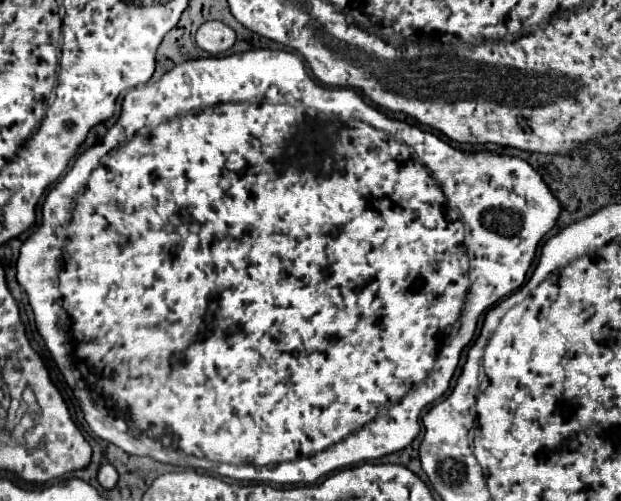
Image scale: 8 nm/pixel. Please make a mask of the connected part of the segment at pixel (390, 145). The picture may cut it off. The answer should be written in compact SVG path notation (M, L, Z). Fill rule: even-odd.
M256 49L256 51L226 55L226 57L190 59L190 61L176 65L168 73L164 73L164 77L160 81L130 89L122 101L122 113L120 113L116 125L108 131L108 135L102 139L102 143L98 143L98 145L90 147L88 151L84 151L82 155L78 155L74 167L70 167L70 171L64 175L64 179L60 179L48 191L46 201L42 205L42 225L38 225L38 229L24 241L24 245L20 249L18 265L16 265L16 269L18 269L16 277L18 277L18 283L22 285L22 289L28 293L28 301L30 301L30 307L36 317L38 333L42 335L58 369L60 371L64 369L64 379L66 379L68 387L72 389L76 401L80 403L84 419L96 437L100 437L136 457L154 457L154 459L162 461L163 464L180 468L204 467L210 473L224 475L230 479L258 481L258 483L272 481L278 485L314 483L320 477L340 471L340 467L350 467L350 465L356 465L366 459L378 459L382 455L400 451L414 441L414 437L420 433L418 417L420 417L422 409L428 407L430 403L438 401L450 387L450 381L452 381L458 361L460 361L460 353L474 339L480 315L486 309L490 309L496 301L500 301L502 297L514 293L524 283L530 263L536 255L536 247L538 247L540 239L554 227L558 215L560 215L558 199L544 185L542 175L524 159L510 157L510 155L498 155L498 153L490 153L490 151L454 149L430 131L422 131L420 127L414 127L406 121L388 119L378 109L364 103L362 97L354 89L334 89L334 87L324 87L324 85L312 81L298 55L288 53L288 51ZM240 465L254 465L256 469L264 469L264 471L240 471Z

